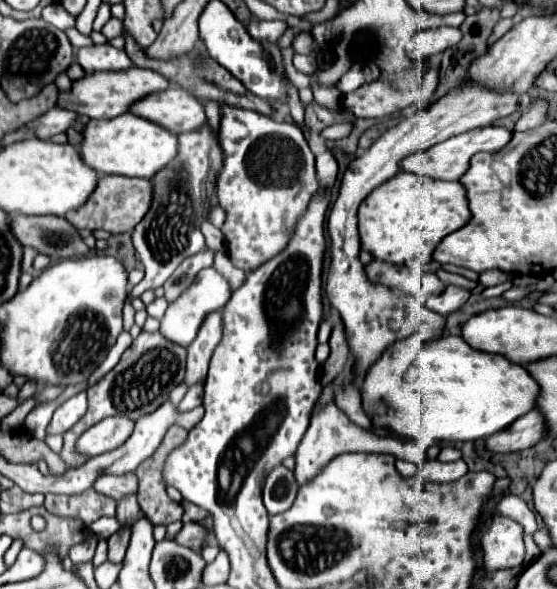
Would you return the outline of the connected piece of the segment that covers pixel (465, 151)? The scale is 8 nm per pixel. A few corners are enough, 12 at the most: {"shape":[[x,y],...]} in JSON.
{"shape":[[502,126],[476,128],[406,156],[400,170],[458,180],[476,152],[510,142]]}

